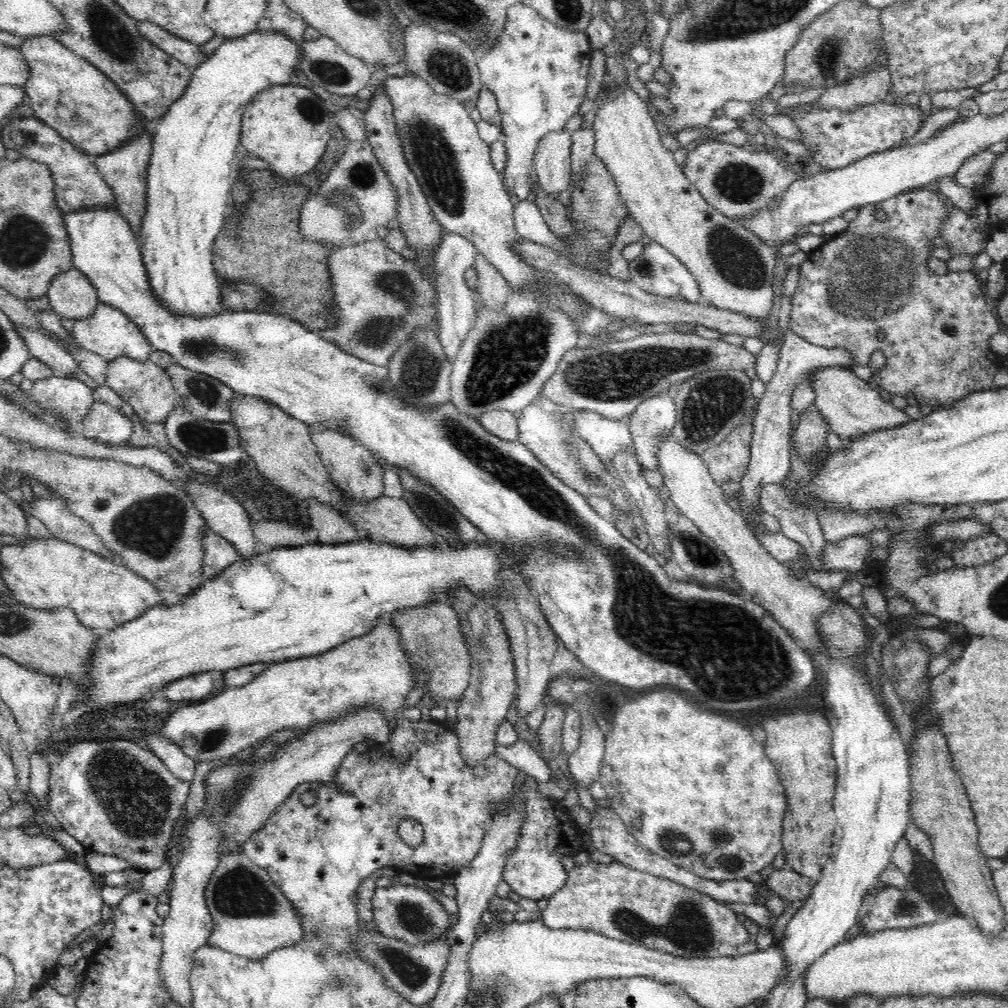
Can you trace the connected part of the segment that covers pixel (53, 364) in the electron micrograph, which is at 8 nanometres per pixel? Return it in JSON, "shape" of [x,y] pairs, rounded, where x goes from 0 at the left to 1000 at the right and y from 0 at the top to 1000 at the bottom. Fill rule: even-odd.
{"shape":[[[17,322],[17,327],[24,334],[30,353],[47,361],[57,372],[73,375],[78,363],[73,354],[63,347],[55,337],[41,329],[41,327],[30,327]]]}

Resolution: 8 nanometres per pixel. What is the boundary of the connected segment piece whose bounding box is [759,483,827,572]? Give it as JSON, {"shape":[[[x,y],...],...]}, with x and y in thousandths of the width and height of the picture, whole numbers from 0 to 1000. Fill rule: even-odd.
{"shape":[[[773,479],[756,481],[753,490],[755,506],[767,510],[775,520],[775,528],[794,539],[803,551],[803,562],[808,566],[817,567],[815,548],[820,540],[813,517],[808,507],[783,494]]]}

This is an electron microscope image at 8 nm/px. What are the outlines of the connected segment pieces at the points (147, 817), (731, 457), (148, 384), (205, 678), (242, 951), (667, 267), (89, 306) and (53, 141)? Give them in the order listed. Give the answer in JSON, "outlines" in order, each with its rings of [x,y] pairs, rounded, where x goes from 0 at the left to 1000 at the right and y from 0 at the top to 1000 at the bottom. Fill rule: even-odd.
{"outlines":[[[[79,736],[59,750],[50,764],[48,802],[63,823],[83,839],[86,845],[96,845],[119,851],[123,859],[137,864],[158,863],[164,856],[165,843],[171,833],[171,823],[188,786],[188,777],[175,772],[160,753],[138,736]]],[[[740,419],[728,425],[718,438],[705,442],[695,450],[698,461],[712,481],[721,476],[736,476],[745,455],[746,430],[747,420]]],[[[117,354],[108,358],[105,382],[115,388],[119,395],[131,403],[137,413],[147,419],[163,420],[176,402],[172,380],[166,366],[149,356],[139,359],[129,354]]],[[[210,666],[188,669],[171,676],[162,687],[165,694],[173,696],[197,696],[199,692],[207,691],[213,688]]],[[[240,840],[230,842],[218,850],[216,861],[212,863],[204,877],[203,890],[212,914],[210,925],[205,933],[206,938],[213,938],[232,947],[257,953],[266,945],[293,938],[301,932],[301,916],[298,915],[290,896],[281,888],[273,875],[270,875],[266,865],[249,855]]],[[[655,242],[641,243],[637,254],[623,259],[623,265],[625,279],[643,291],[661,296],[675,295],[687,301],[697,301],[690,277],[669,252],[663,251]]],[[[77,267],[56,272],[50,279],[47,295],[51,306],[62,315],[87,315],[94,311],[98,296],[89,277]]],[[[13,114],[2,125],[1,141],[6,148],[18,151],[20,157],[31,157],[34,161],[41,161],[48,166],[56,185],[55,201],[62,210],[116,204],[111,188],[107,186],[103,177],[100,177],[91,158],[39,118],[23,118]]]]}

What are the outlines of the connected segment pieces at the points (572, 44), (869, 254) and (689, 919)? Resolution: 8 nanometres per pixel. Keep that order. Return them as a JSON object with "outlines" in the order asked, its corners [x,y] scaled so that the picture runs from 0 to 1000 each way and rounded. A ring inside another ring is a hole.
{"outlines":[[[[512,2],[504,8],[504,18],[496,40],[486,50],[475,54],[473,64],[479,85],[493,97],[498,115],[498,141],[504,150],[502,169],[497,175],[500,186],[511,198],[522,198],[530,188],[530,157],[541,134],[557,131],[563,119],[575,110],[582,96],[583,75],[588,55],[583,36],[579,32],[558,30],[554,25],[538,18],[527,6]]],[[[916,187],[890,192],[871,202],[865,201],[864,203],[853,205],[849,216],[842,220],[842,225],[838,229],[821,236],[813,246],[802,252],[802,256],[794,263],[793,281],[786,295],[786,310],[784,310],[785,317],[783,319],[783,325],[802,340],[813,343],[817,347],[821,345],[838,345],[843,350],[847,363],[861,361],[863,359],[863,353],[869,347],[875,349],[879,354],[878,362],[866,373],[864,379],[861,380],[862,384],[879,387],[884,392],[897,395],[900,391],[905,390],[913,403],[921,401],[921,403],[929,406],[945,401],[960,391],[987,385],[984,381],[986,379],[986,373],[988,373],[988,370],[995,363],[993,354],[982,346],[982,335],[993,328],[990,317],[984,313],[982,305],[978,303],[974,289],[974,279],[970,278],[964,269],[948,269],[933,273],[927,271],[920,263],[920,258],[924,254],[924,241],[929,240],[929,236],[934,235],[932,226],[935,220],[938,219],[938,213],[939,205],[938,202],[935,201],[935,196],[931,192]],[[873,207],[879,210],[880,219],[873,219],[867,214],[869,209]],[[871,326],[879,328],[879,335],[877,337],[873,337],[870,334]]],[[[586,854],[579,859],[570,860],[564,865],[562,877],[543,892],[543,900],[537,905],[537,914],[548,923],[588,923],[603,931],[639,938],[675,950],[730,949],[753,943],[750,928],[730,912],[730,906],[720,896],[673,875],[630,863],[613,855],[594,858],[593,855]]]]}

